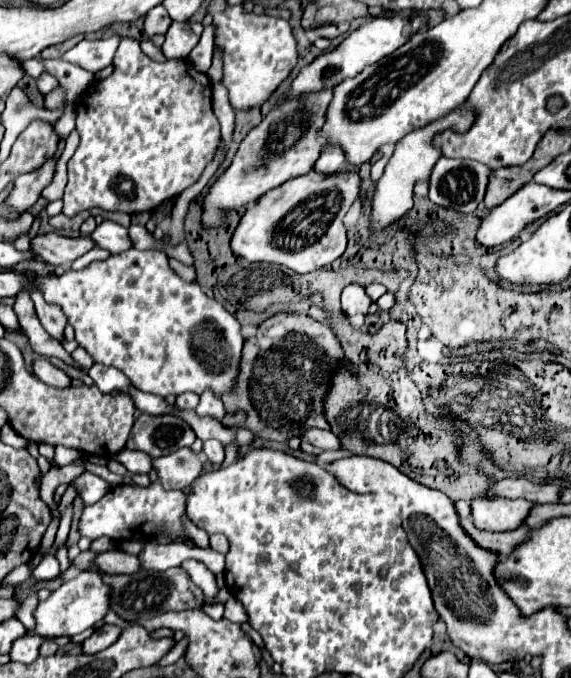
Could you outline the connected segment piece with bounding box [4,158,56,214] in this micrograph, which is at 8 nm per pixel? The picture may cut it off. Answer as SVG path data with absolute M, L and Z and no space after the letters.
M52 158L48 164L44 164L44 168L38 168L36 172L18 176L14 180L14 188L8 194L8 198L4 200L4 204L8 208L12 208L16 214L26 212L40 198L40 192L52 182L54 166L56 166L56 158Z

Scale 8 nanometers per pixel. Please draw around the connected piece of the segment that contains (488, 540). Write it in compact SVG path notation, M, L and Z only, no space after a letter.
M466 516L460 518L460 526L464 528L464 532L484 550L496 552L498 556L506 556L516 544L520 544L520 540L524 540L524 536L530 532L524 526L518 526L510 532L480 532L478 528L472 528L472 520L468 520Z

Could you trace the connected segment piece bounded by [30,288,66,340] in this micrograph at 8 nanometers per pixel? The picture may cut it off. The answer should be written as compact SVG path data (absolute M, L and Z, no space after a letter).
M32 288L30 298L32 298L34 306L36 306L36 314L38 314L42 326L46 328L46 332L50 336L54 336L56 340L62 340L64 338L64 326L66 326L66 320L64 320L62 310L56 304L48 304L44 300L42 292L36 290L36 288Z

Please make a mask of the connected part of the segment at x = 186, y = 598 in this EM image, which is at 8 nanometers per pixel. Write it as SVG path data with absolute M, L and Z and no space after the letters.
M166 570L166 572L136 572L130 576L110 576L102 574L104 584L110 586L110 608L126 622L142 620L144 616L158 616L164 612L180 612L184 608L200 608L204 596L200 588L188 590L188 574L182 570Z

